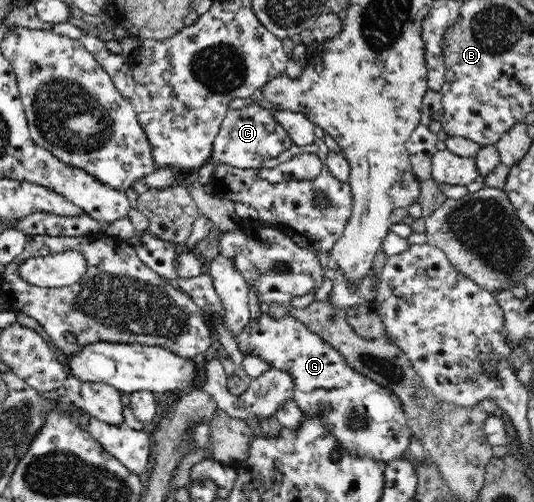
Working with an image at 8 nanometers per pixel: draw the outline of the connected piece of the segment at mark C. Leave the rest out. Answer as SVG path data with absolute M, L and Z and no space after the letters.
M247 105L241 109L228 109L221 128L215 137L212 157L199 168L198 181L204 185L212 180L215 164L229 164L235 168L260 168L266 160L285 152L293 144L290 133L274 119L272 110Z

